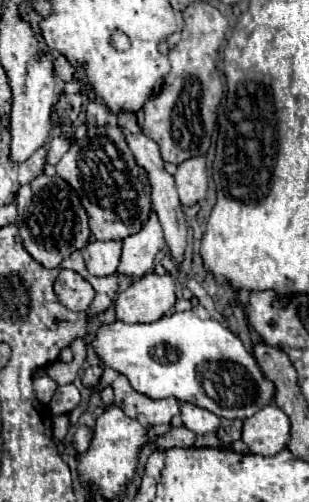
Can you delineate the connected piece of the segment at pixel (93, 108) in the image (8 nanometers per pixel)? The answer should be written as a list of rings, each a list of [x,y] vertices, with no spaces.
[[[89,102],[87,106],[87,122],[97,126],[107,126],[111,120],[111,112],[101,102]]]

